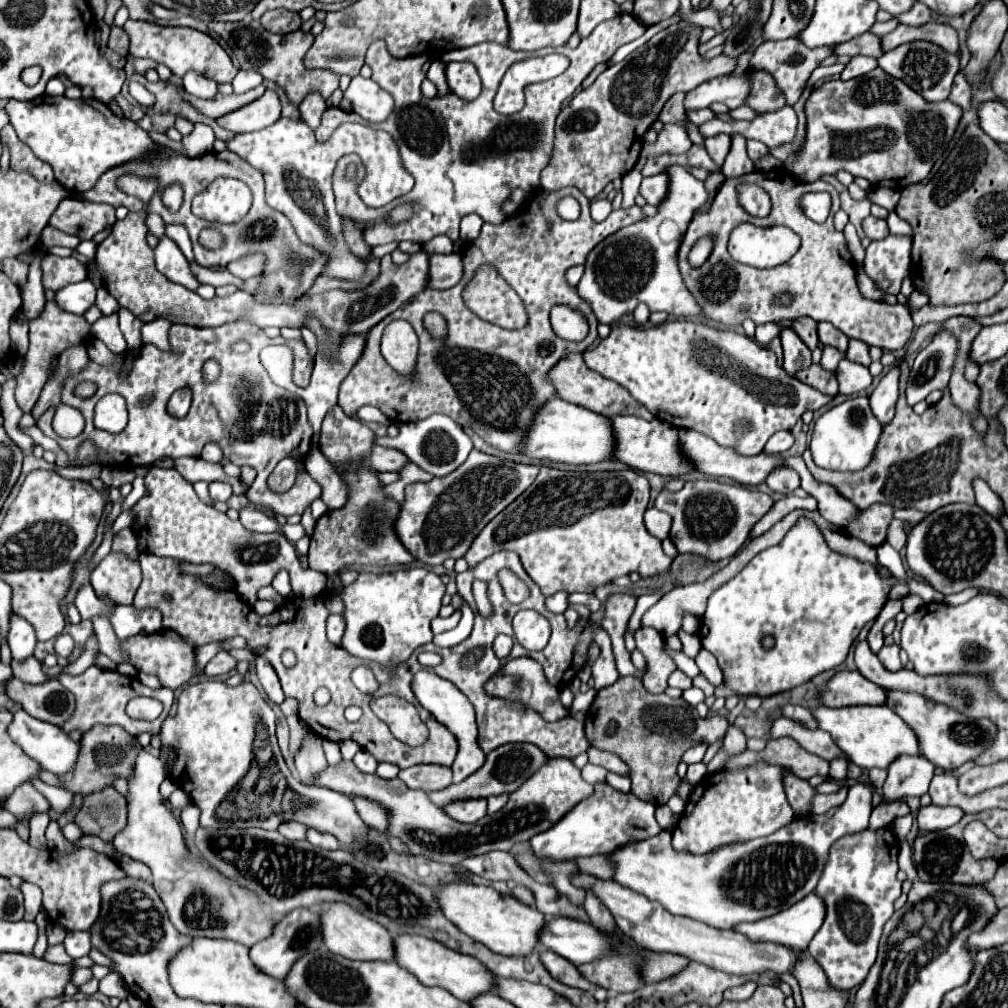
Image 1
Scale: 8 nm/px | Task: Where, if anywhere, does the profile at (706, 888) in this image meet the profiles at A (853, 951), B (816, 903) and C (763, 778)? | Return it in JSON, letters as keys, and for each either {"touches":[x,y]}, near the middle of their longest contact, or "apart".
{"A":{"touches":[829,854]},"B":{"touches":[775,913]},"C":{"touches":[726,844]}}

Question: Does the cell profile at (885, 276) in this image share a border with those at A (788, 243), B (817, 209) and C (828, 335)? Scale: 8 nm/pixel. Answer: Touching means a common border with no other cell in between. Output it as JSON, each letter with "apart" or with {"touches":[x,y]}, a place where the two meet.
{"A":"apart","B":"apart","C":"apart"}

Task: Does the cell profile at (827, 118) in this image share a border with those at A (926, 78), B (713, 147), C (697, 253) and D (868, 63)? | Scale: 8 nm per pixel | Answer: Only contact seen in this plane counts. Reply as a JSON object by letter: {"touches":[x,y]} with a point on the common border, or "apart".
{"A":{"touches":[909,86]},"B":"apart","C":"apart","D":{"touches":[857,76]}}

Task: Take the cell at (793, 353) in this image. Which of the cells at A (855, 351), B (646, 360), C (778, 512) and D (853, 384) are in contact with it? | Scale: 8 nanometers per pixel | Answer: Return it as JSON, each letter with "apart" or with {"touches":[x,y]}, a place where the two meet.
{"A":"apart","B":{"touches":[787,372]},"C":"apart","D":"apart"}

